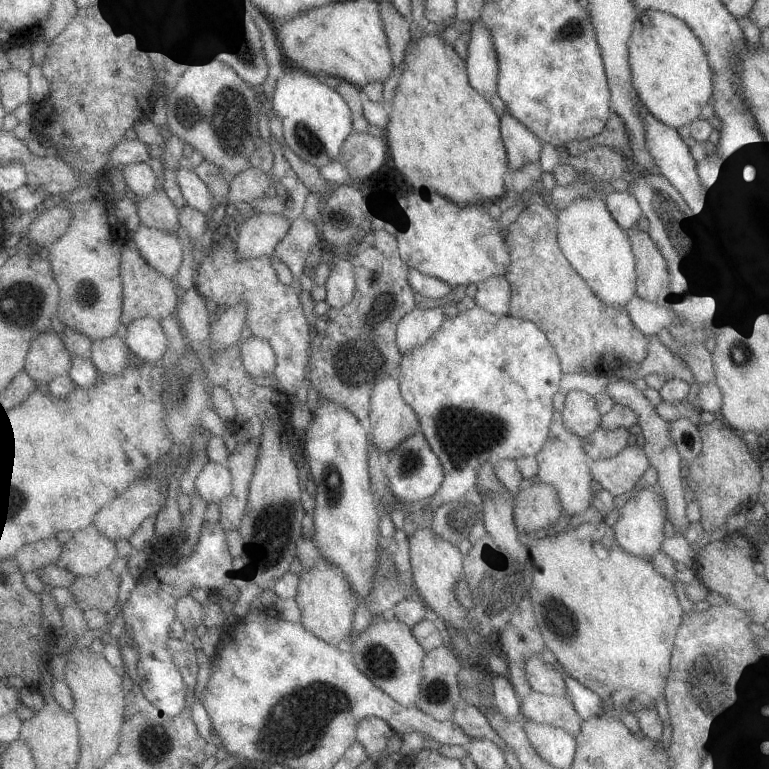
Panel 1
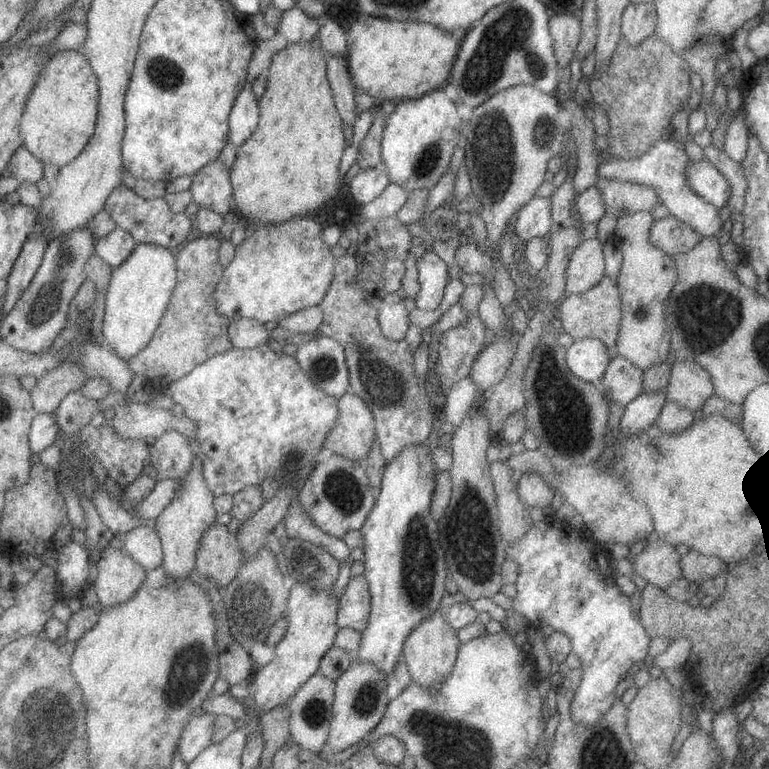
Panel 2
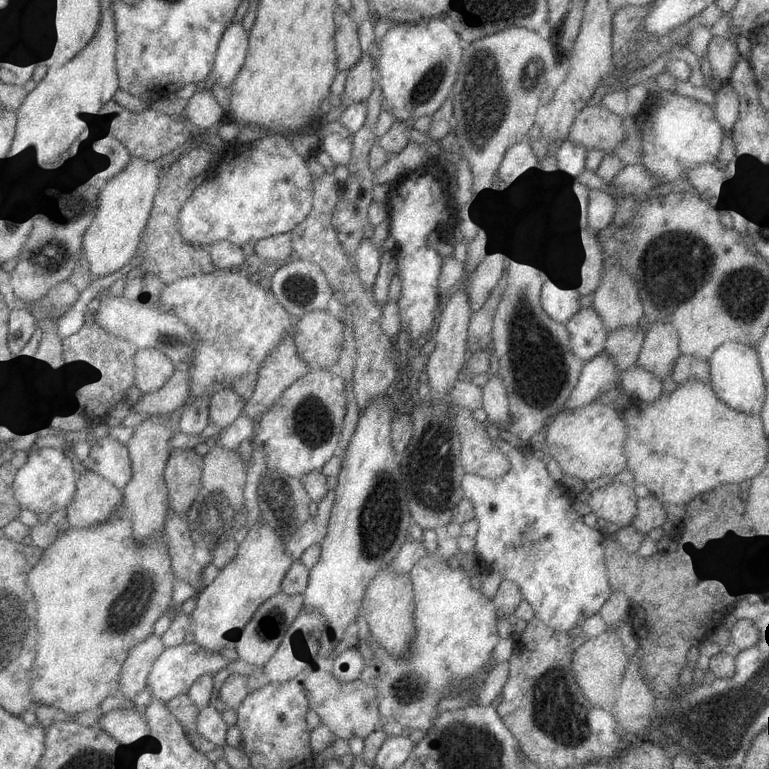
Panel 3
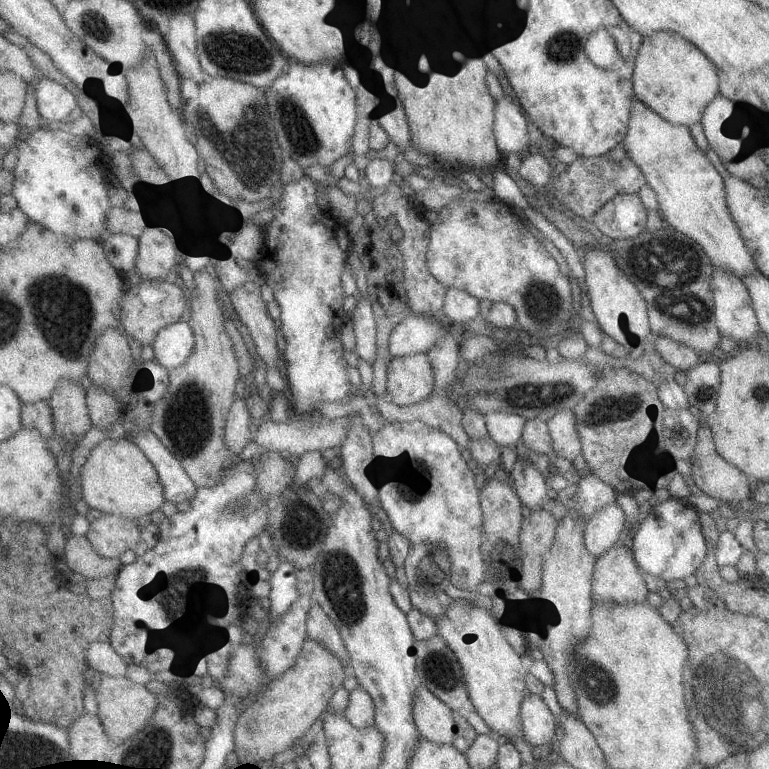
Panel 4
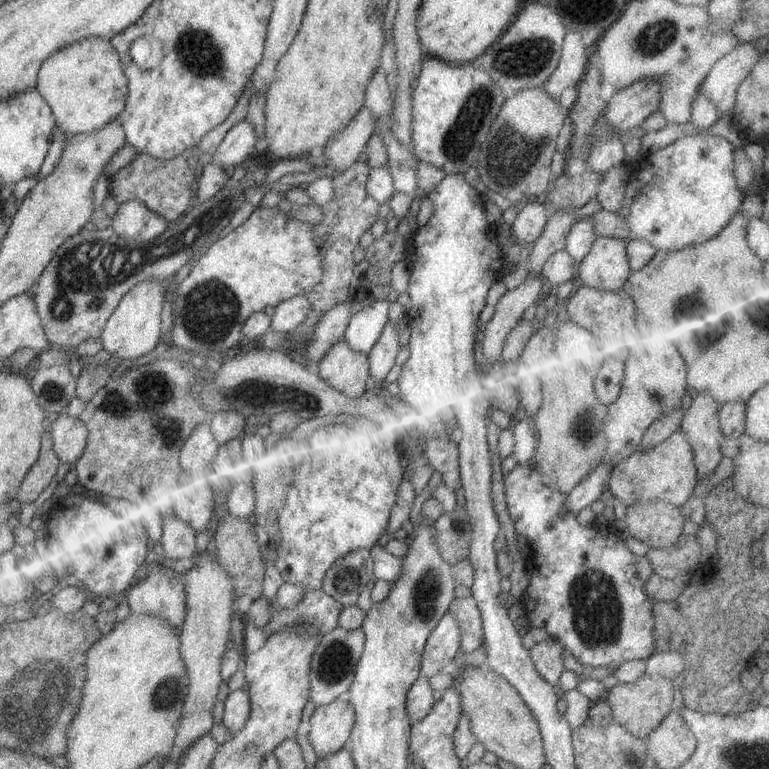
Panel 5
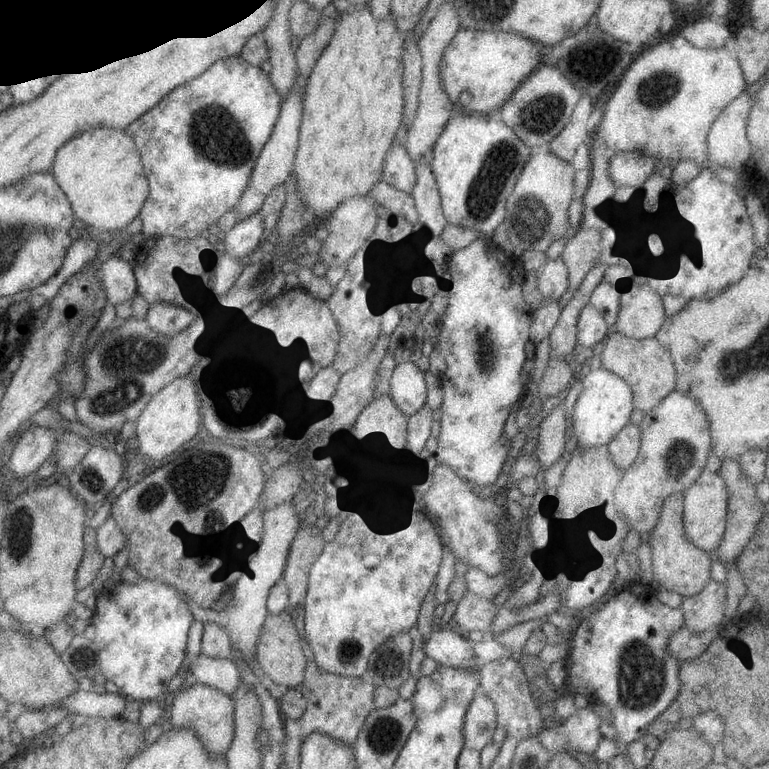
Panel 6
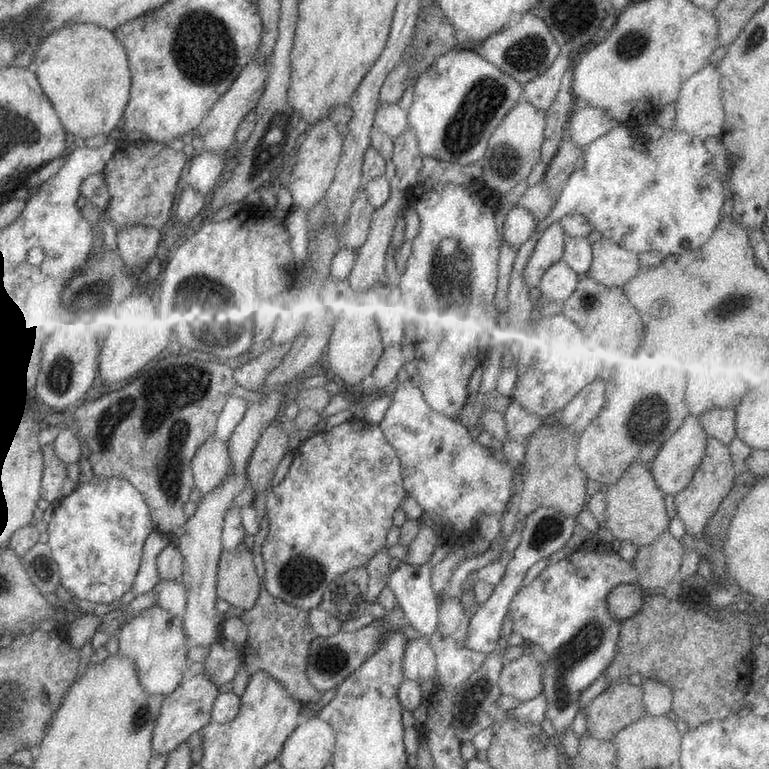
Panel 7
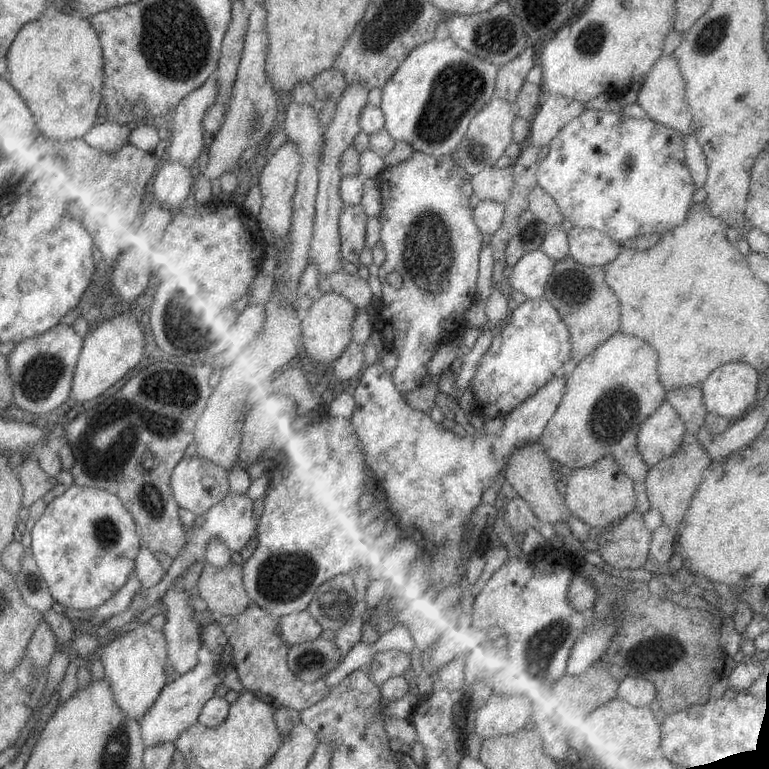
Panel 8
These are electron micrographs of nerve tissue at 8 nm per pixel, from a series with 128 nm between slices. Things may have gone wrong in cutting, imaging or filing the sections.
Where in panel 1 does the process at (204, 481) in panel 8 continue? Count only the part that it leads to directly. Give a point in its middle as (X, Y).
(579, 412)

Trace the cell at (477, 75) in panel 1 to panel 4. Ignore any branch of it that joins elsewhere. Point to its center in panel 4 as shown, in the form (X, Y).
(510, 132)

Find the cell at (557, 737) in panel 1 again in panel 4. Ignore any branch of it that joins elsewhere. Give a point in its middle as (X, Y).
(537, 727)

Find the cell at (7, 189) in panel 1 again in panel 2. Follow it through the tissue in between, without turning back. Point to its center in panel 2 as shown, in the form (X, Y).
(704, 179)

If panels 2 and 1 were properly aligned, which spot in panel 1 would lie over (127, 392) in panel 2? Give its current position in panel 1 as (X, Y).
(616, 356)

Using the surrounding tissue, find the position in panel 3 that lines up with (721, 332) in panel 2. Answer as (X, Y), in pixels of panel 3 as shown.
(704, 283)

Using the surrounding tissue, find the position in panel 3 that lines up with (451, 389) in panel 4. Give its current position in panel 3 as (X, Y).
(271, 337)

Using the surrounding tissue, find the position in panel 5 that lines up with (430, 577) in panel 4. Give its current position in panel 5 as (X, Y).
(347, 573)

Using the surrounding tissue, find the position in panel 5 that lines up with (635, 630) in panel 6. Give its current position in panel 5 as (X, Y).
(594, 573)

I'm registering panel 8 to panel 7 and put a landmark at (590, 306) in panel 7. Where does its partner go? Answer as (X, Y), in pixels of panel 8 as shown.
(571, 290)

